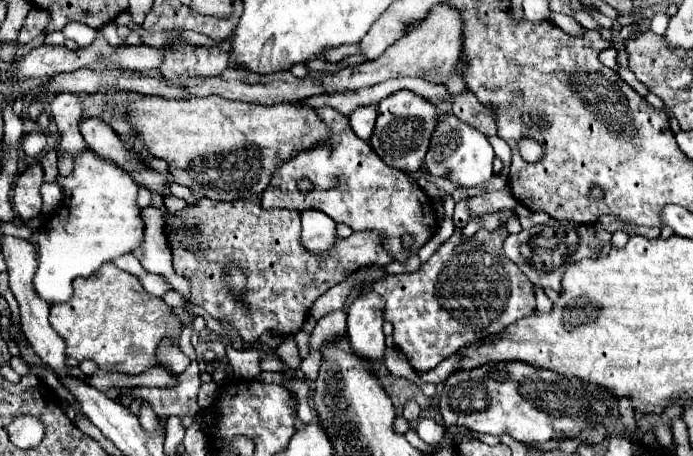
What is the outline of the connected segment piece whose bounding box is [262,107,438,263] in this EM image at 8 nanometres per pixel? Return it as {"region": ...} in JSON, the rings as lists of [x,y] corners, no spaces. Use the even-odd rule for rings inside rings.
{"region":[[[318,109],[318,115],[330,127],[332,135],[326,143],[300,151],[288,163],[284,163],[276,175],[272,175],[270,185],[262,193],[262,207],[290,207],[296,211],[320,209],[336,223],[344,223],[354,231],[376,231],[388,239],[388,255],[394,261],[406,263],[410,257],[418,255],[420,247],[430,241],[436,233],[438,219],[432,199],[406,177],[404,171],[388,167],[374,151],[372,145],[358,139],[348,123],[348,119],[330,109]],[[308,179],[314,187],[310,191],[300,191],[298,181]],[[412,233],[414,245],[410,251],[402,247],[402,235]]]}

